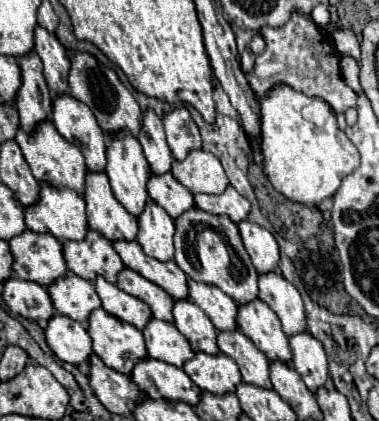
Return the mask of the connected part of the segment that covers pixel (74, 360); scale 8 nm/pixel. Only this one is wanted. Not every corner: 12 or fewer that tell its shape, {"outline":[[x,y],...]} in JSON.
{"outline":[[52,316],[46,342],[74,366],[88,364],[92,338],[68,316]]}

